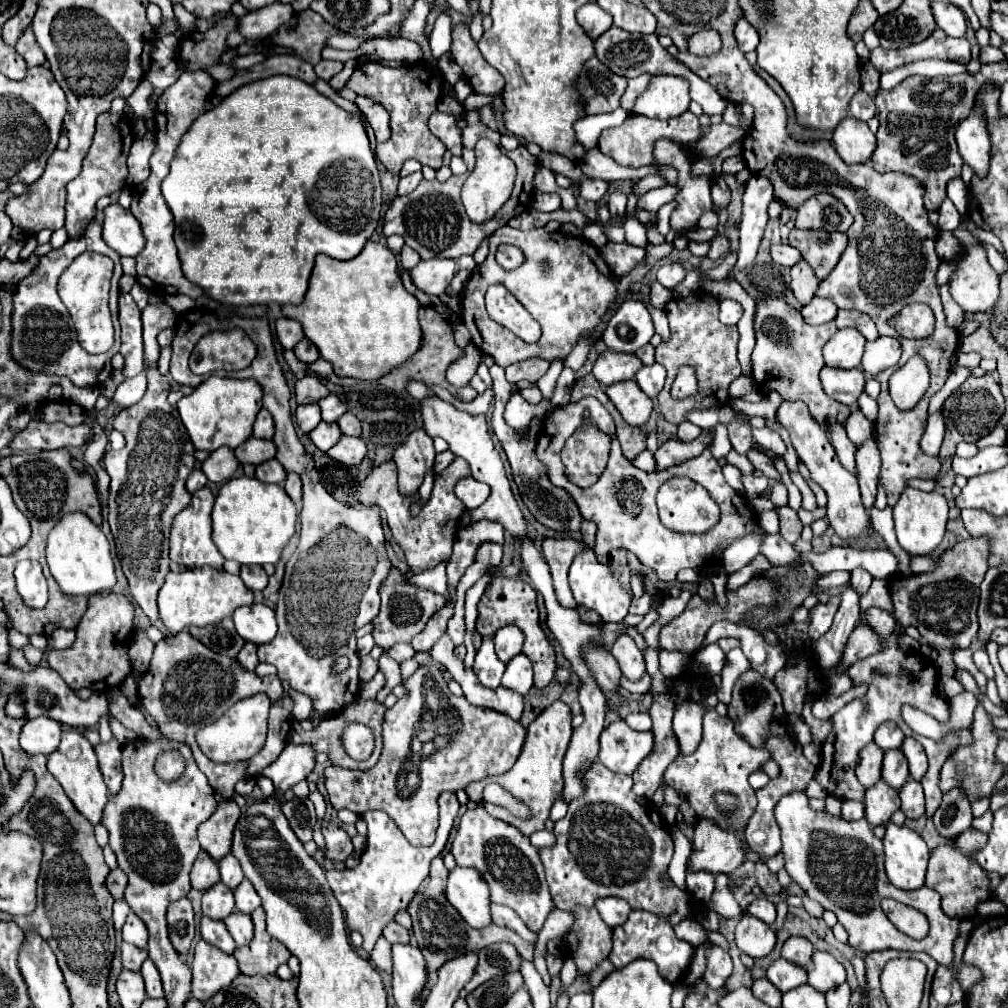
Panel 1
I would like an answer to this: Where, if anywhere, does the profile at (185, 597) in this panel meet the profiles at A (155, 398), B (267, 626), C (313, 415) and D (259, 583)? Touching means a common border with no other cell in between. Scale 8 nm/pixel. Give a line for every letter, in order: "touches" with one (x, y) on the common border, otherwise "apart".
A: touches (157, 595)
B: touches (241, 606)
C: apart
D: touches (244, 583)

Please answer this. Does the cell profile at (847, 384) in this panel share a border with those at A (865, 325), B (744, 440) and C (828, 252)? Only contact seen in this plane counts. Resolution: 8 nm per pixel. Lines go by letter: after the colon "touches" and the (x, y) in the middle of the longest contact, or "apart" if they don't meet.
A: apart
B: apart
C: apart

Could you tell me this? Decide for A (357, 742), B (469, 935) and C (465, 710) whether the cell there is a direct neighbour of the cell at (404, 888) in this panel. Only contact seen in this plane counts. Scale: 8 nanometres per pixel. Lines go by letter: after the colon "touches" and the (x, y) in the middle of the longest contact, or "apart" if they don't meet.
A: apart
B: touches (413, 895)
C: touches (400, 828)

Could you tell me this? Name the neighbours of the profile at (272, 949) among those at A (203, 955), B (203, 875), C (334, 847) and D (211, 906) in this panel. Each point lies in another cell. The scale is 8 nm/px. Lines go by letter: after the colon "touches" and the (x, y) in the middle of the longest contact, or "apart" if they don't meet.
A: touches (237, 963)
B: apart
C: apart
D: apart

